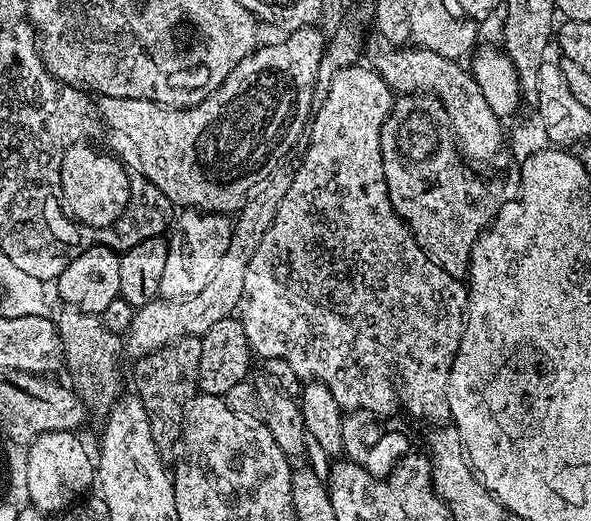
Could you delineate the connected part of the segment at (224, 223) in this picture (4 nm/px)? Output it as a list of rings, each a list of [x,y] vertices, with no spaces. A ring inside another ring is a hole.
[[[186,209],[179,215],[175,218],[167,240],[167,264],[164,265],[163,276],[160,279],[159,294],[170,299],[192,296],[206,287],[214,268],[228,249],[232,229],[231,218],[221,212]]]

